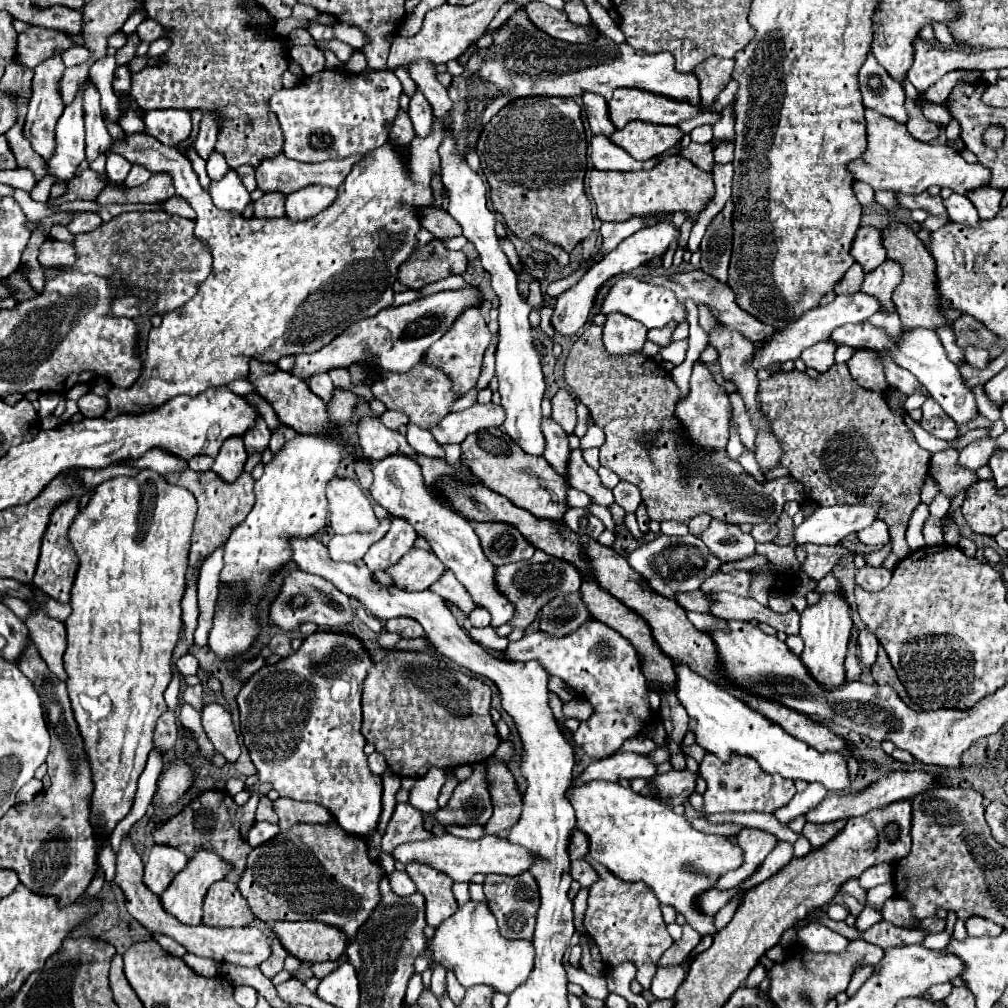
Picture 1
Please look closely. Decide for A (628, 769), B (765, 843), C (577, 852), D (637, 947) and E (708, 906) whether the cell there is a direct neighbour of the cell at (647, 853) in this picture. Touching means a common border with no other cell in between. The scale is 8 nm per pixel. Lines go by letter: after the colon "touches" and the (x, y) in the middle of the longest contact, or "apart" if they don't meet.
A: touches (595, 779)
B: touches (737, 868)
C: touches (586, 836)
D: touches (625, 880)
E: touches (698, 903)

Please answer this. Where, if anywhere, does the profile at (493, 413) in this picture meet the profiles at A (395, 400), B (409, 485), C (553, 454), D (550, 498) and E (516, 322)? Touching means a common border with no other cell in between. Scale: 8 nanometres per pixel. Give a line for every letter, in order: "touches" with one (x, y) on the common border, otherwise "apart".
A: touches (440, 421)
B: apart
C: apart
D: touches (481, 429)
E: touches (503, 413)

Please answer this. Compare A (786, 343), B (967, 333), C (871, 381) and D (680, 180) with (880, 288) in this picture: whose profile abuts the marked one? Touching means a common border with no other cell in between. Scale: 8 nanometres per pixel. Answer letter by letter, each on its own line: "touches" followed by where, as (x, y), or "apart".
A: touches (873, 296)
B: apart
C: apart
D: apart

